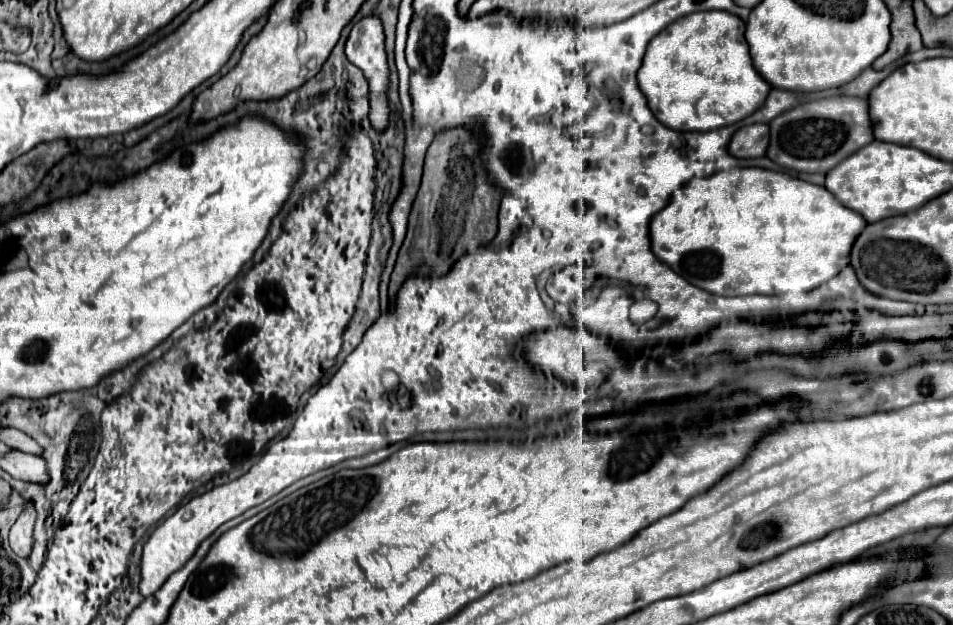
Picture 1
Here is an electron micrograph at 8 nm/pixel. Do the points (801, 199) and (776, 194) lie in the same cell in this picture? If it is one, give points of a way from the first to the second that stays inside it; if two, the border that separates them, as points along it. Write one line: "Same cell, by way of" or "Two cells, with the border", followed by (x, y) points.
Same cell, by way of (788, 197)

